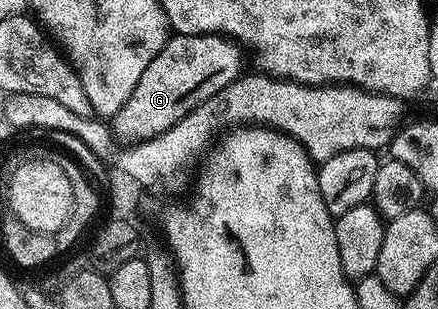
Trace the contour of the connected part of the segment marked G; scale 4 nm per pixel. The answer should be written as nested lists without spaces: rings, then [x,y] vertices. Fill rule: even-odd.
[[[217,33],[168,36],[165,47],[157,51],[157,59],[145,67],[137,87],[133,87],[133,95],[125,99],[125,107],[115,113],[114,132],[124,142],[134,143],[169,131],[169,127],[185,119],[189,111],[201,107],[207,99],[213,99],[213,95],[241,76],[244,72],[242,51],[232,38]]]

